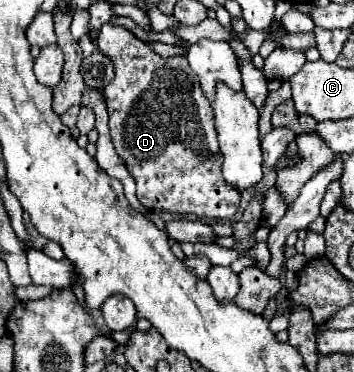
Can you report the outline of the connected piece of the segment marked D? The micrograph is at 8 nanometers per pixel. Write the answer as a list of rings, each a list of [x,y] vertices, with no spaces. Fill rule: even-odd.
[[[114,23],[102,25],[98,49],[114,63],[114,79],[104,87],[104,101],[110,113],[110,137],[116,153],[124,159],[136,181],[138,201],[150,211],[196,215],[198,219],[234,219],[240,207],[240,193],[222,177],[222,153],[218,149],[214,115],[186,57],[176,55],[164,59],[132,31]]]

